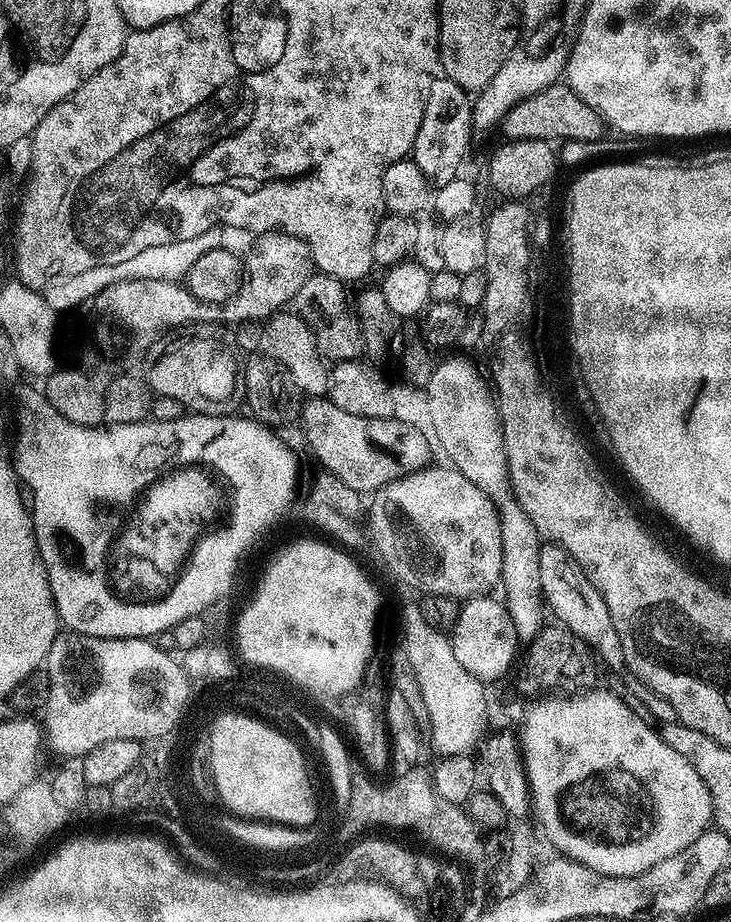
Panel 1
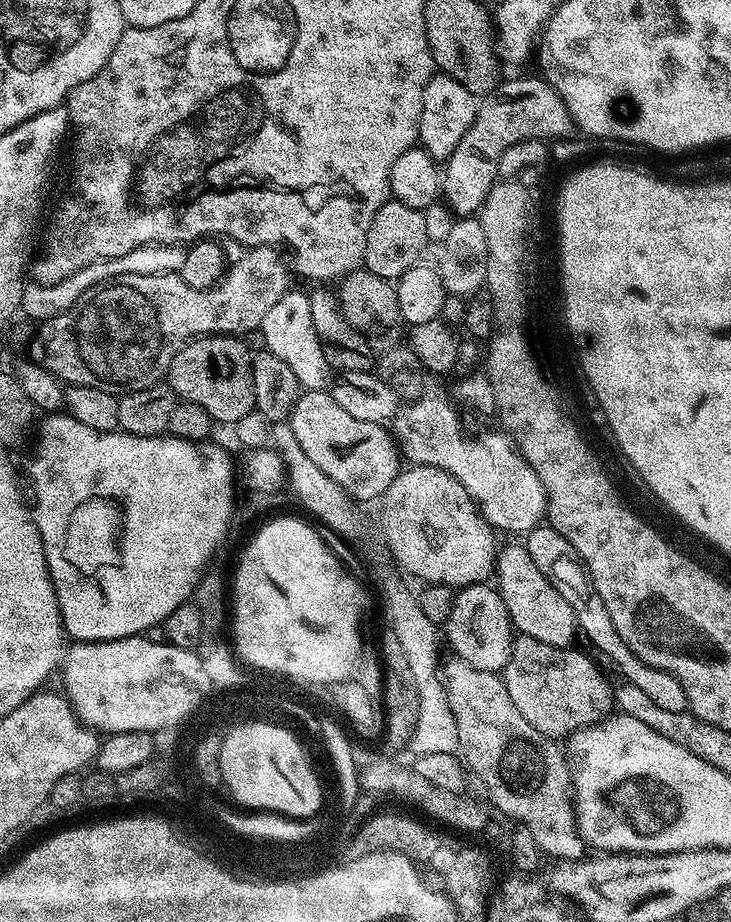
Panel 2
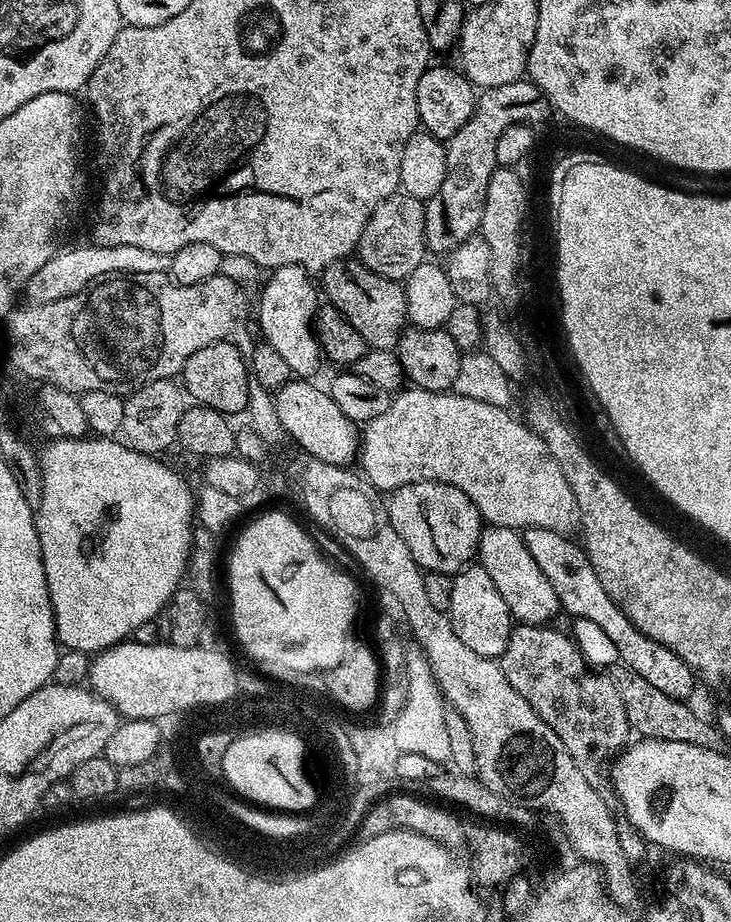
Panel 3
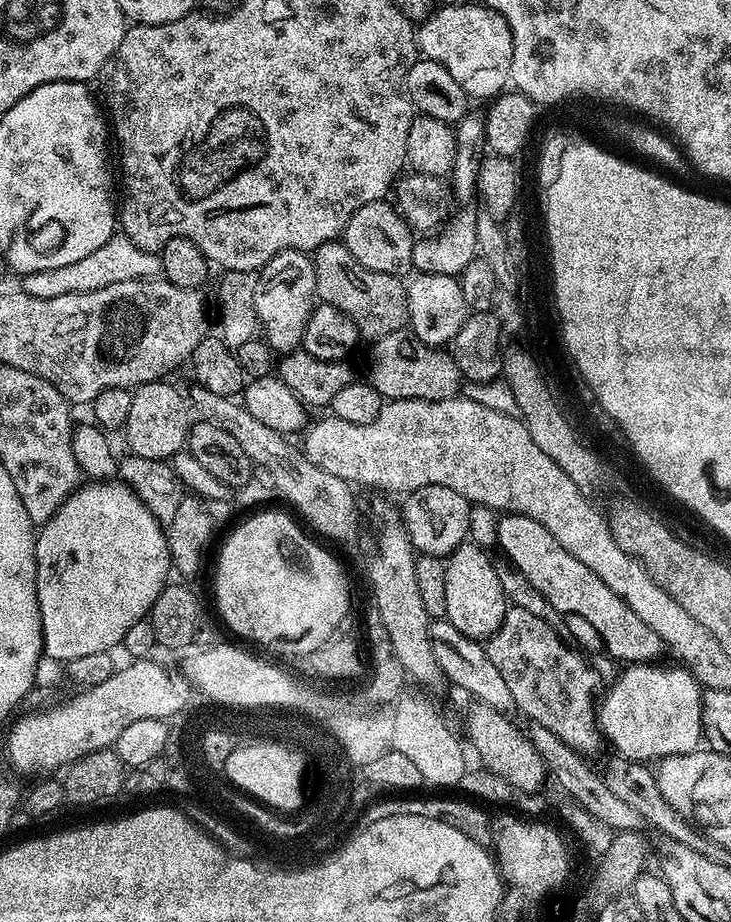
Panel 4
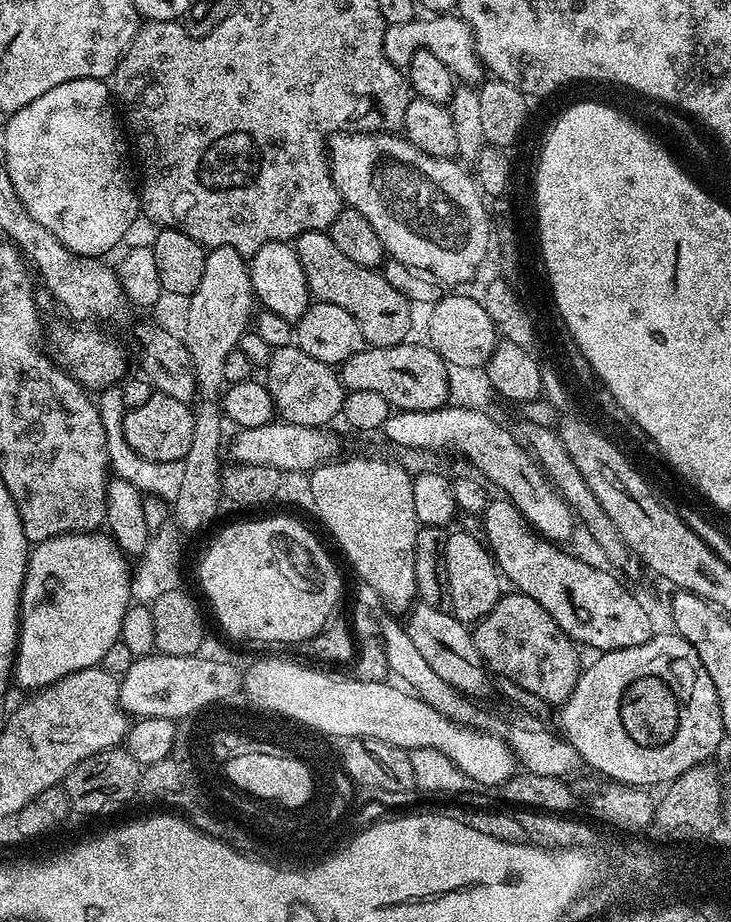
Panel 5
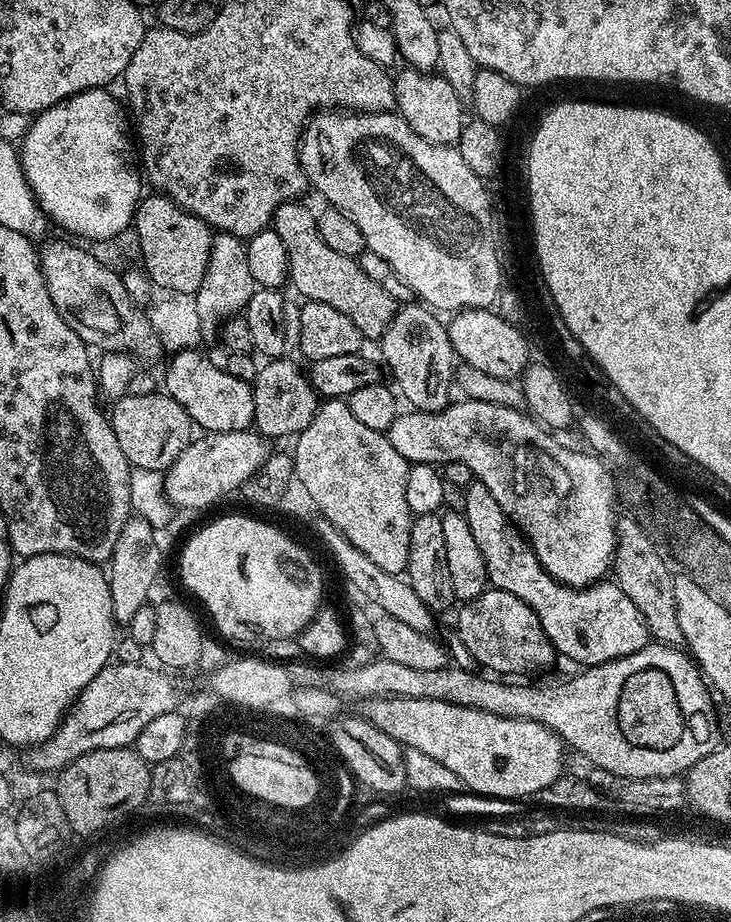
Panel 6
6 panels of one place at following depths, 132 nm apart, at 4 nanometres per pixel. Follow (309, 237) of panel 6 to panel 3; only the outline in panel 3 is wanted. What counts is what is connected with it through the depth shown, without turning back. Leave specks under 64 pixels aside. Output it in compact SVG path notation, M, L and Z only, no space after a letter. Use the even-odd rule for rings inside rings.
M356 258L334 262L330 267L324 269L322 279L324 279L322 292L323 295L324 292L328 295L327 303L340 311L350 322L350 326L354 326L354 330L358 330L358 334L362 334L362 338L368 343L369 349L395 349L400 342L400 333L404 331L409 323L406 298L404 297L404 285L401 281L391 280L382 274L374 274L374 270L370 270Z

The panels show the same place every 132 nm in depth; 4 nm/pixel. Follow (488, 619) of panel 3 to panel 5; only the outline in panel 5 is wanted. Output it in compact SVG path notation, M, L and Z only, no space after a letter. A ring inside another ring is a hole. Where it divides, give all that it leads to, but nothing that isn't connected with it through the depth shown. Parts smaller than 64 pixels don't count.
M449 531L444 538L444 557L446 558L446 578L448 579L448 599L452 615L463 624L475 625L500 600L502 577L496 567L496 559L488 551L486 544L470 538L464 531Z

